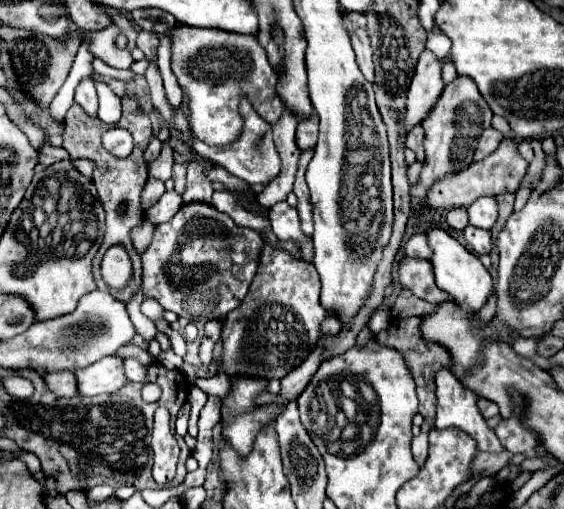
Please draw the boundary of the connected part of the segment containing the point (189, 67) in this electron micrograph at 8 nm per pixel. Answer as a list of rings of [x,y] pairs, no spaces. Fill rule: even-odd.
[[[184,24],[176,26],[172,30],[172,70],[184,96],[190,98],[190,128],[210,146],[224,146],[238,138],[242,130],[242,118],[238,114],[240,94],[246,94],[254,110],[270,124],[274,124],[282,112],[282,102],[274,90],[278,74],[254,36]],[[266,90],[272,90],[272,96],[260,96]]]

